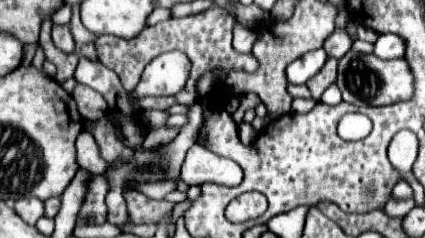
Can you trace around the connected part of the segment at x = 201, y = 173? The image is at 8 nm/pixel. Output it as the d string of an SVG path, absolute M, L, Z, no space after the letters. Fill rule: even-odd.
M191 146L185 162L181 166L179 178L187 182L189 186L193 184L205 184L205 182L215 182L215 184L225 184L225 186L237 186L243 178L243 172L233 160L213 154L211 150L203 146Z

